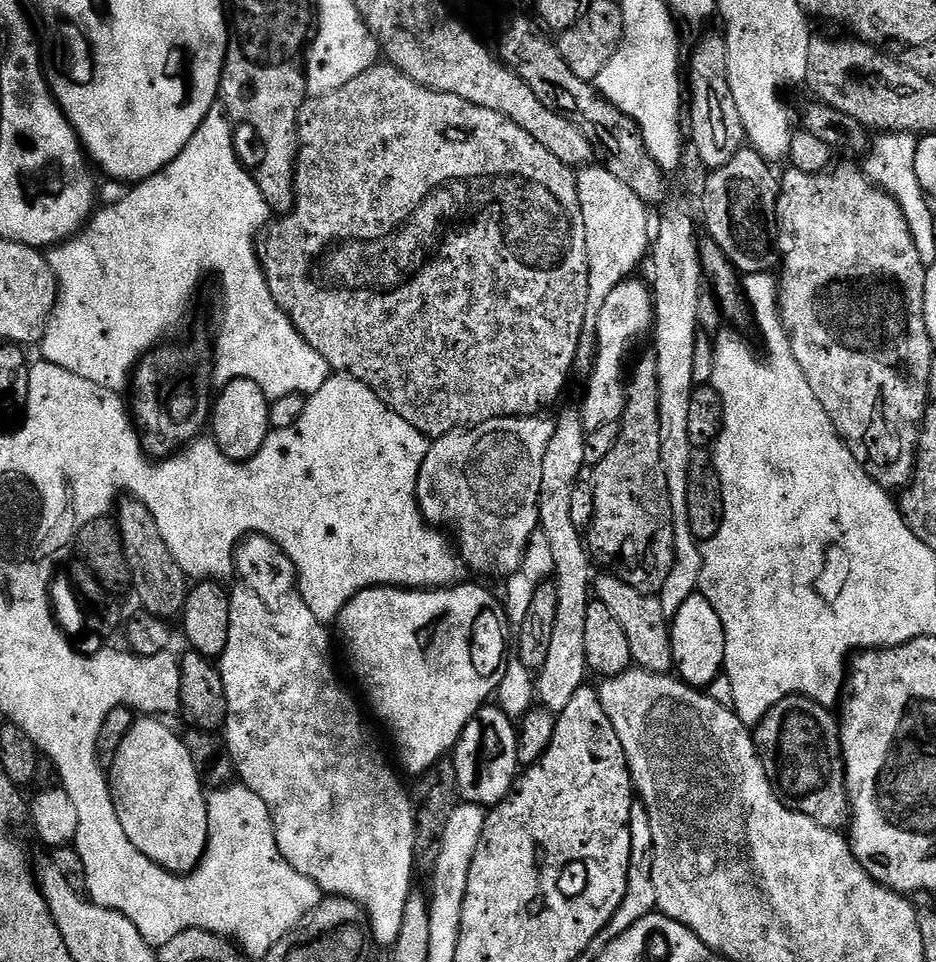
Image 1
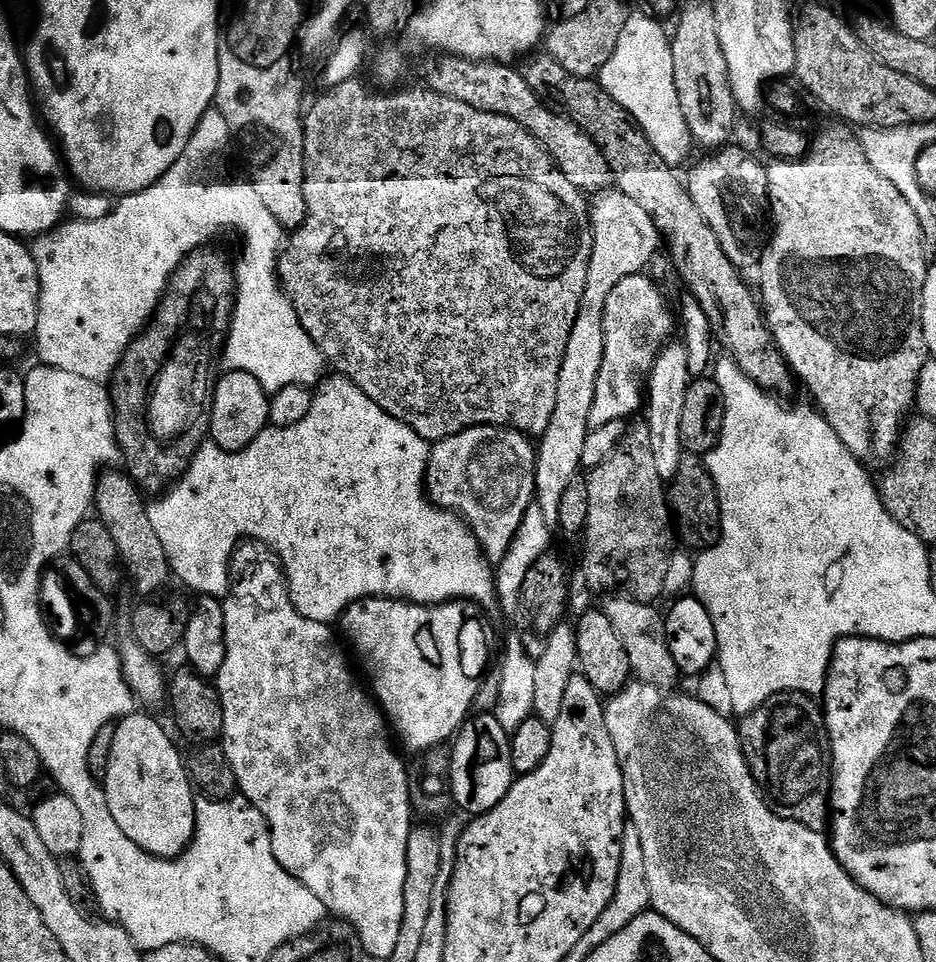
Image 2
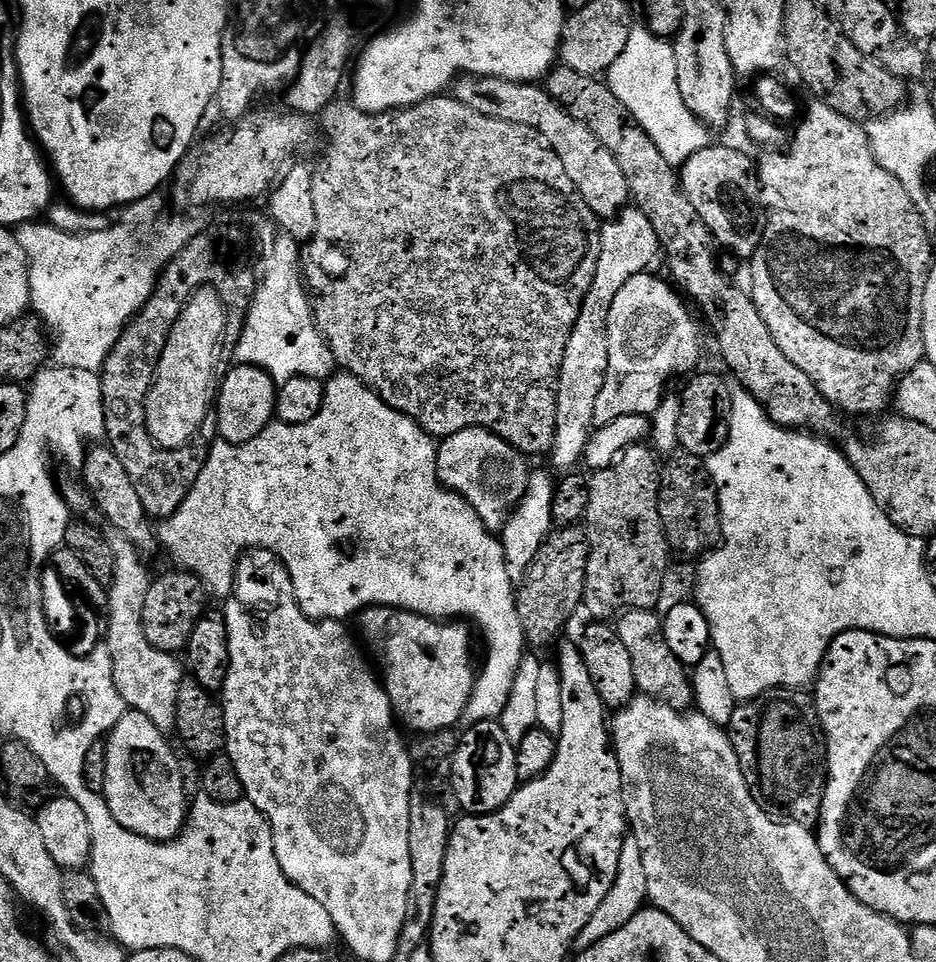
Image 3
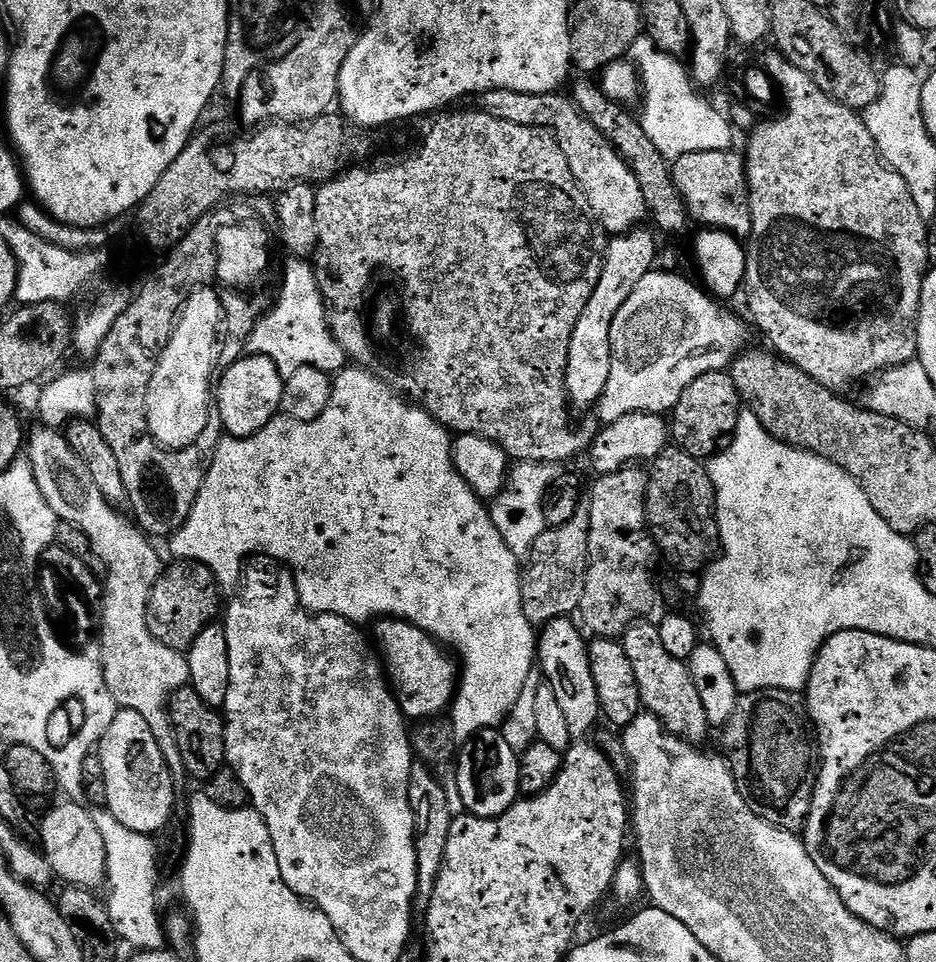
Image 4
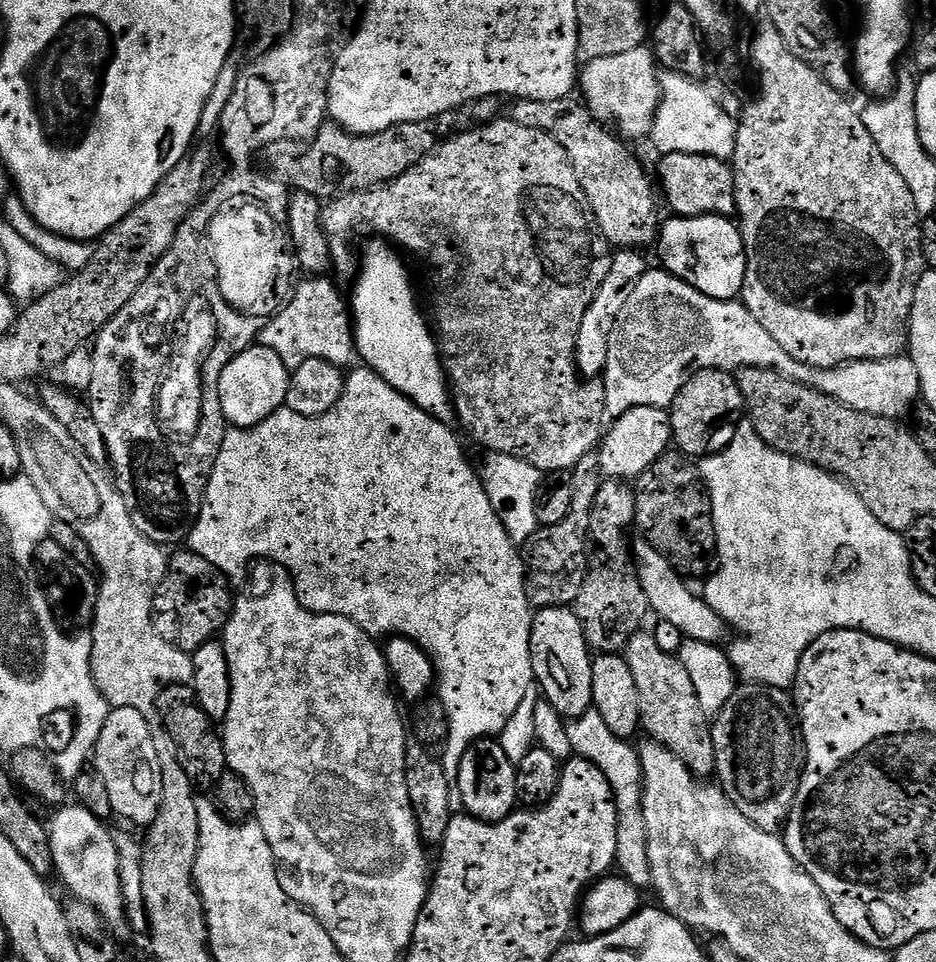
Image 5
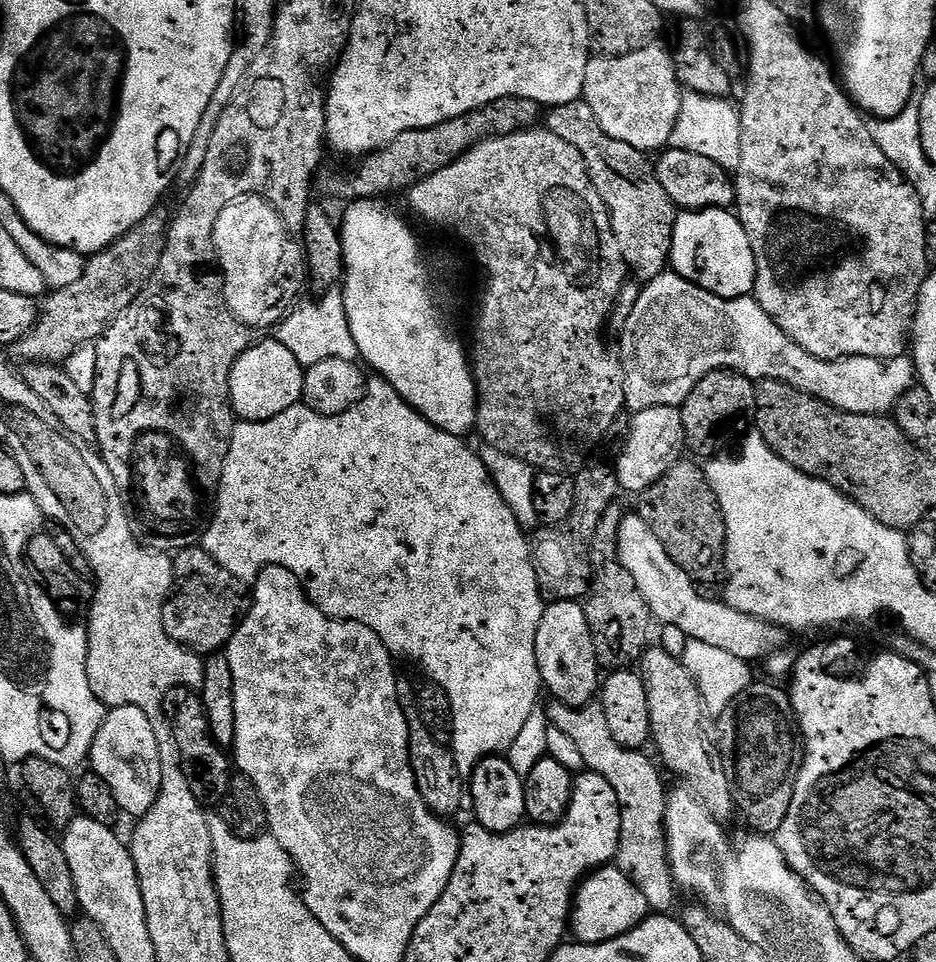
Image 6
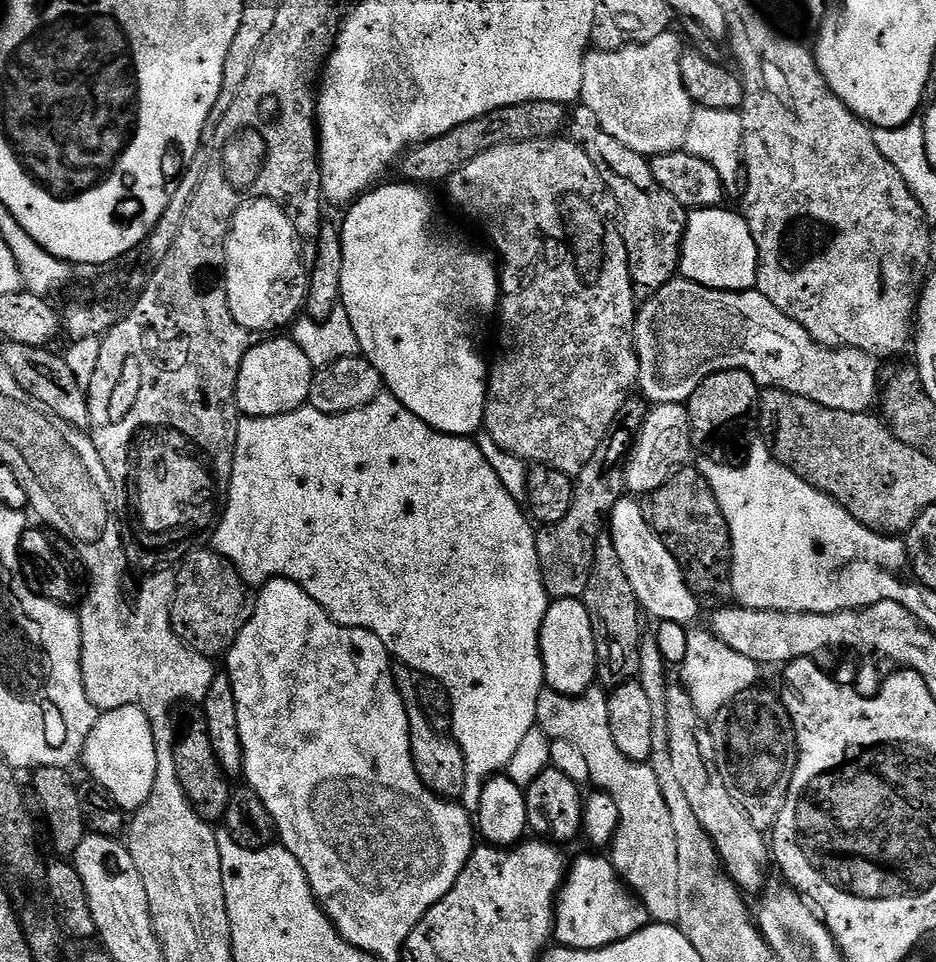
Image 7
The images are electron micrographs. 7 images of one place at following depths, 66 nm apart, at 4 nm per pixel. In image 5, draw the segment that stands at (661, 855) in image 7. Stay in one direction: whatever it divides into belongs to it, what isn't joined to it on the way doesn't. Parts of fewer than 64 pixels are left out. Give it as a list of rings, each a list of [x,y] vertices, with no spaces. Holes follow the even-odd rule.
[[[589,710],[583,716],[575,717],[571,721],[568,737],[572,740],[575,755],[587,758],[593,764],[598,765],[612,784],[612,790],[616,796],[616,806],[620,814],[616,864],[621,875],[637,887],[649,887],[652,884],[652,866],[649,862],[647,831],[643,822],[646,777],[639,751],[635,747],[631,748],[633,745],[629,741],[615,736],[610,730],[610,726],[606,726],[606,718],[602,718],[602,714],[595,710]]]

